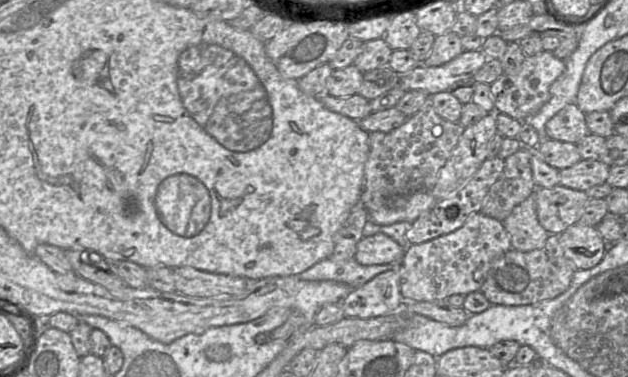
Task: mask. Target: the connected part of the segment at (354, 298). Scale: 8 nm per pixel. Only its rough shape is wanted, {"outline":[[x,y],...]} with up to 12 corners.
{"outline":[[397,271],[355,288],[342,301],[346,318],[404,307]]}

